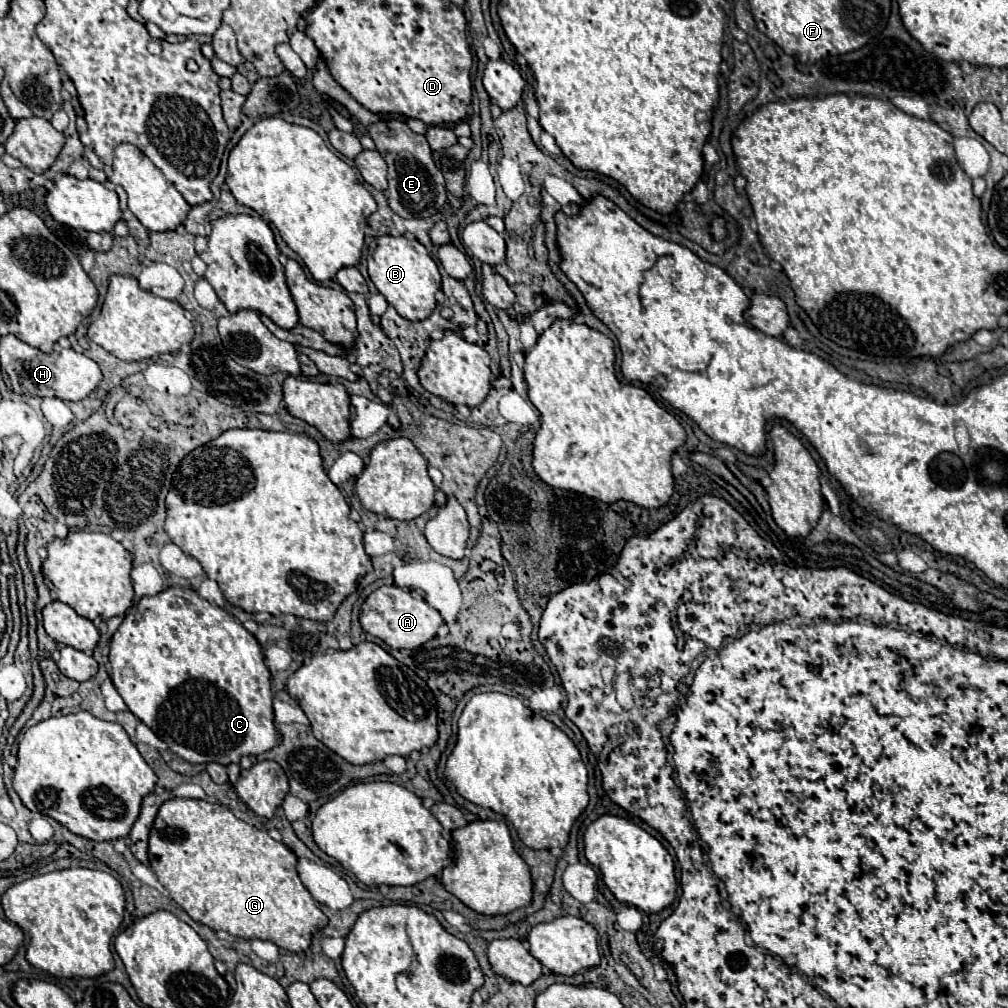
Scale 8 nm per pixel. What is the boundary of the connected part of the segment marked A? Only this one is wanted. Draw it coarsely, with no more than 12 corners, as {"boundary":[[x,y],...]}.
{"boundary":[[396,585],[362,603],[362,629],[388,647],[416,649],[442,615]]}

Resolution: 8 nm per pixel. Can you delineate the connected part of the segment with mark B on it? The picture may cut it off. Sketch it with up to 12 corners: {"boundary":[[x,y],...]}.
{"boundary":[[384,235],[368,275],[410,321],[436,309],[440,271],[416,239]]}

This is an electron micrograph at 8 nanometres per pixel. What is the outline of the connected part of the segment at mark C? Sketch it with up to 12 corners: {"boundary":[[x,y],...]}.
{"boundary":[[194,589],[110,641],[128,709],[190,763],[280,743],[256,637]]}

